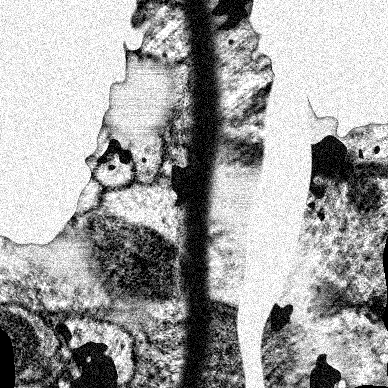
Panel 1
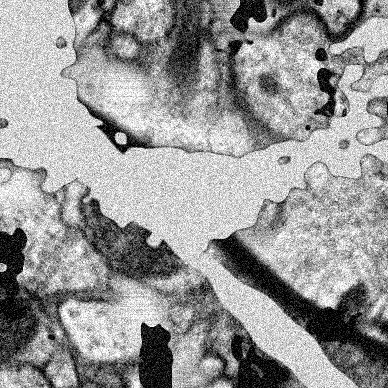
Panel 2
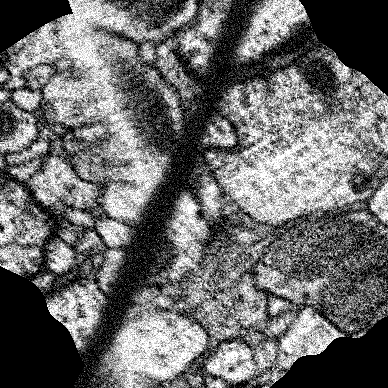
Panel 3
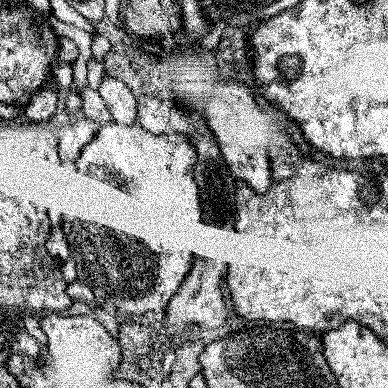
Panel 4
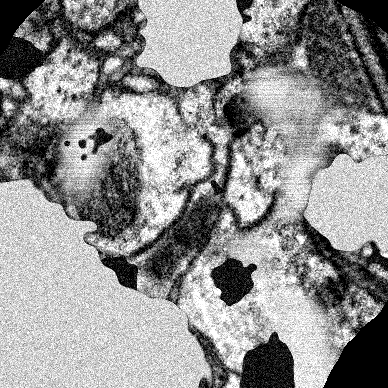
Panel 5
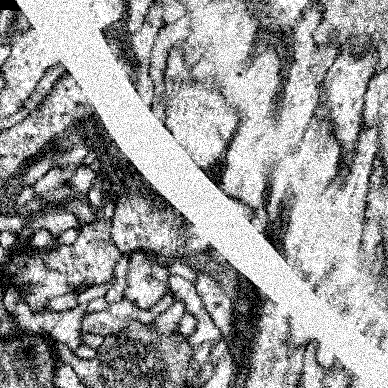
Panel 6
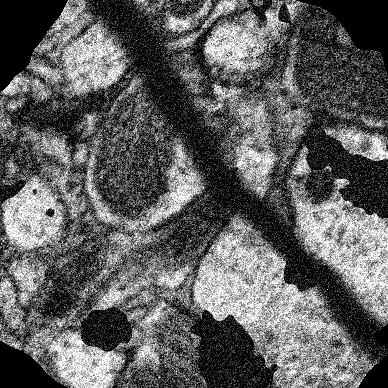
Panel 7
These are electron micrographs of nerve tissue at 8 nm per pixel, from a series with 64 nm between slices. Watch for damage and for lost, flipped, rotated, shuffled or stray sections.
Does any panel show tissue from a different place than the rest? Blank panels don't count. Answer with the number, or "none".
6

